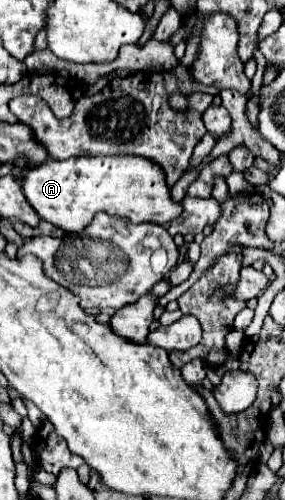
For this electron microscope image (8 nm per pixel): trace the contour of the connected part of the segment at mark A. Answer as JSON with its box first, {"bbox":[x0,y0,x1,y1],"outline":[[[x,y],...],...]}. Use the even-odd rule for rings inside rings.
{"bbox":[21,156,181,232],"outline":[[[91,156],[91,158],[69,158],[69,160],[45,160],[39,166],[33,166],[21,178],[21,188],[27,202],[39,214],[41,220],[55,224],[65,232],[81,232],[93,220],[95,212],[107,212],[109,216],[127,218],[129,222],[155,222],[167,226],[173,218],[181,214],[181,204],[175,204],[169,196],[169,188],[165,184],[163,170],[149,162],[147,158],[135,156]]]}

